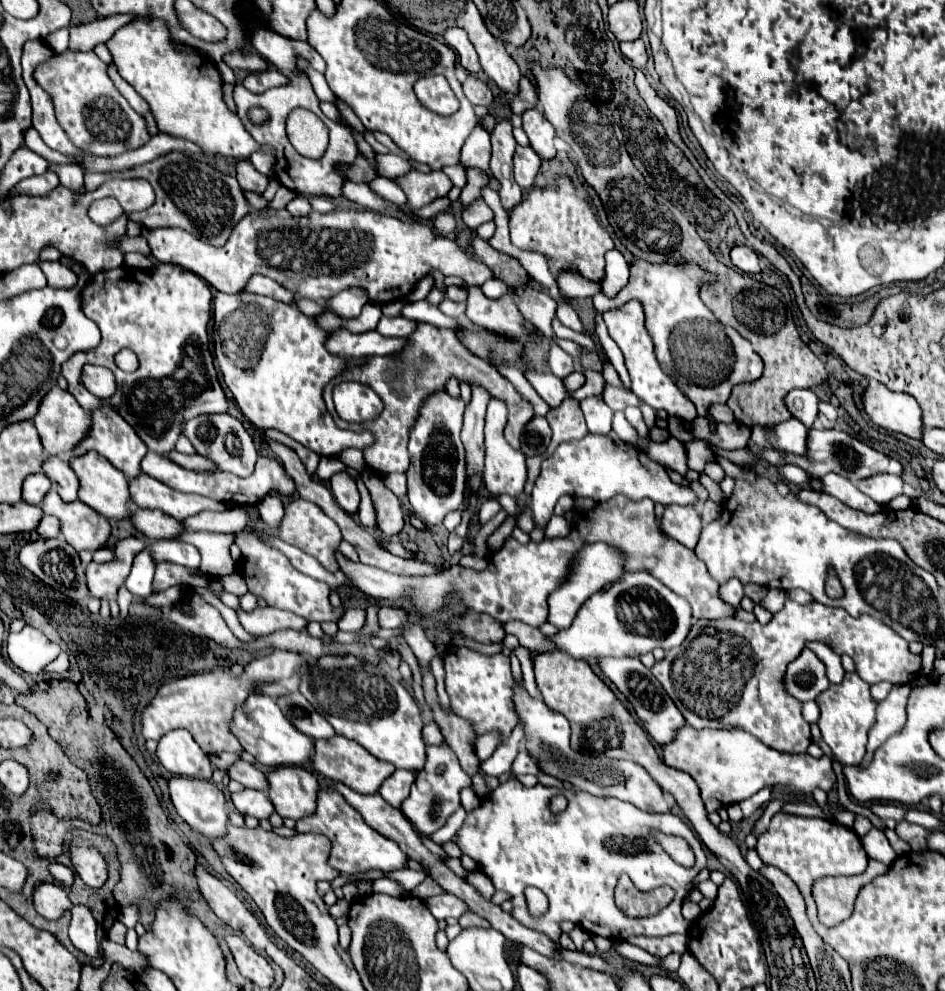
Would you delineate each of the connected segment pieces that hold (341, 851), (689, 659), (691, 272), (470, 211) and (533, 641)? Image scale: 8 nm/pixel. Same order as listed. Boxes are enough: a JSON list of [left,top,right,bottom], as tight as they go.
[[296,788,408,874],[652,600,922,754],[592,258,764,418],[462,200,494,230],[502,620,554,654]]

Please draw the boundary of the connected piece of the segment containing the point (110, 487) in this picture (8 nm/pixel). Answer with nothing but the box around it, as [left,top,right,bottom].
[70,452,132,520]

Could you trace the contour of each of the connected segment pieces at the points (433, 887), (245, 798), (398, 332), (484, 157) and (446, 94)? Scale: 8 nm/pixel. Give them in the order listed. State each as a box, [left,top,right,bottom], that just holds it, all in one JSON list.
[[412,878,446,900],[232,790,274,820],[376,316,414,338],[462,105,500,192],[414,76,458,117]]

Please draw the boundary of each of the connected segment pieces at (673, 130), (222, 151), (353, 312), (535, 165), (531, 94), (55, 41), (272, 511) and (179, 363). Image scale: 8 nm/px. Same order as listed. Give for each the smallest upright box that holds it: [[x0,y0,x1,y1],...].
[[634,70,686,146],[106,20,274,158],[326,288,368,320],[514,146,540,188],[510,78,538,114],[46,28,68,52],[260,494,284,528],[62,264,228,456]]

